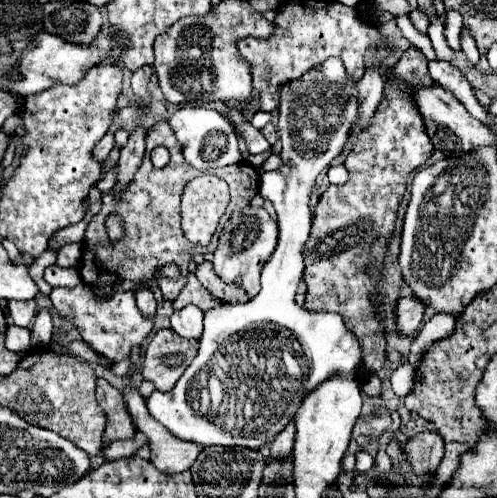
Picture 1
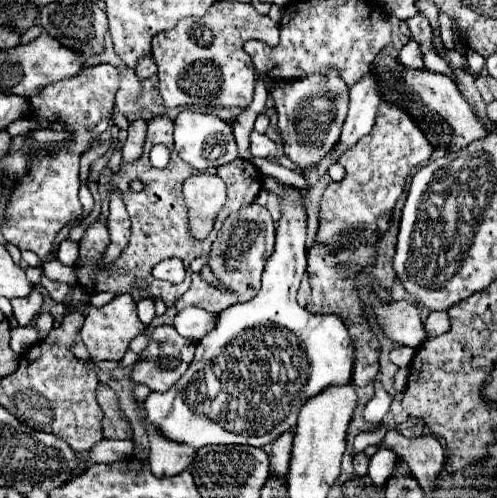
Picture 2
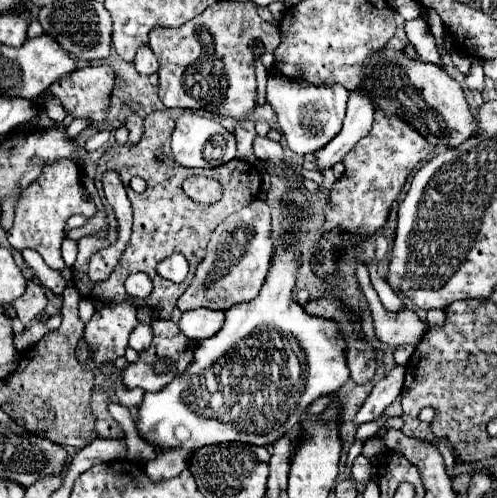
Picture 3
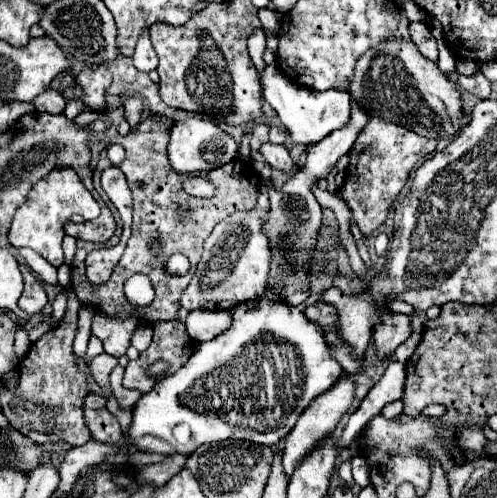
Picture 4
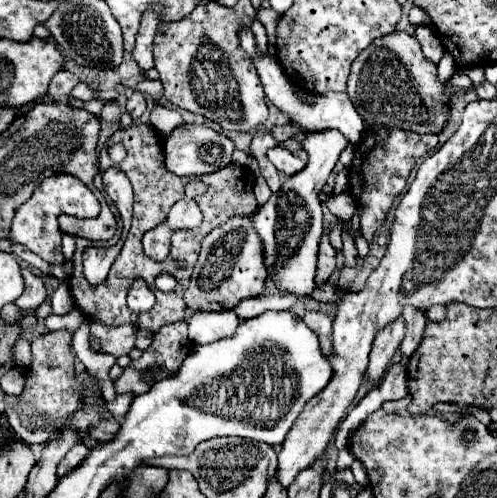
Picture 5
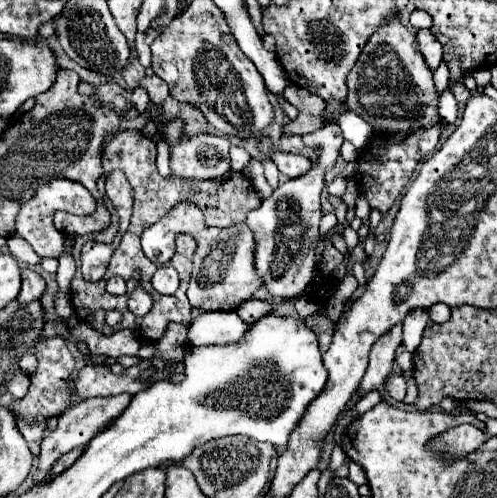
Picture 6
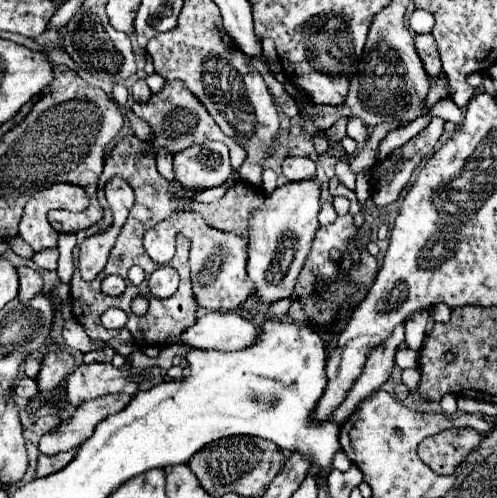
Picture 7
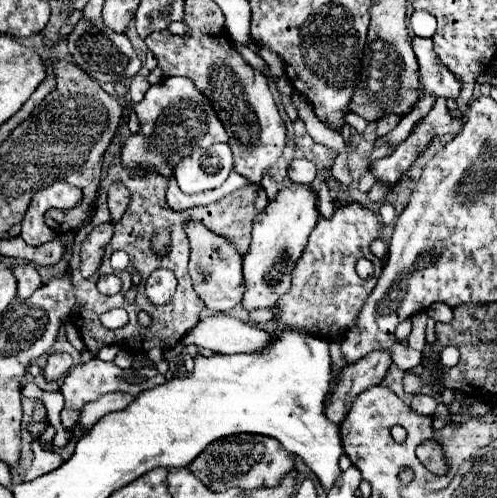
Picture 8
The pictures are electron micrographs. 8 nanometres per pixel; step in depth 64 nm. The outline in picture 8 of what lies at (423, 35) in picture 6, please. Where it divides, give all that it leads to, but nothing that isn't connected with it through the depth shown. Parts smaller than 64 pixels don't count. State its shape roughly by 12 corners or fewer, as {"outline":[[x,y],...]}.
{"outline":[[432,38],[412,40],[422,94],[456,98],[460,82],[432,48]]}

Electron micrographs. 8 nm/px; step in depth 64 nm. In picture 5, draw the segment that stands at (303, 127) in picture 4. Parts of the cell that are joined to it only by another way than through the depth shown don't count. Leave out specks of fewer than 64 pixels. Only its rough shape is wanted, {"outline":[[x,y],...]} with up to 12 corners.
{"outline":[[250,28],[240,44],[264,94],[302,134],[338,128],[352,144],[364,122],[348,94],[296,90],[276,58],[258,56]]}

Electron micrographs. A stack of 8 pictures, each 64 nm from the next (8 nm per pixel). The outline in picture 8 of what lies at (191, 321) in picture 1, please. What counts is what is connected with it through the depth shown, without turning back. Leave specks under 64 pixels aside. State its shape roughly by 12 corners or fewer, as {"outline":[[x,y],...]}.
{"outline":[[228,314],[202,318],[184,338],[220,354],[256,352],[272,336]]}

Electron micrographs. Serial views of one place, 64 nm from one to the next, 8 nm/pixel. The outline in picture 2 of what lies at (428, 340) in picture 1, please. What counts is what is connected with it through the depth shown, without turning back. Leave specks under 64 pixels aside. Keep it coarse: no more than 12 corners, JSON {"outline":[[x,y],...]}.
{"outline":[[430,312],[424,322],[426,336],[450,330],[446,312]]}

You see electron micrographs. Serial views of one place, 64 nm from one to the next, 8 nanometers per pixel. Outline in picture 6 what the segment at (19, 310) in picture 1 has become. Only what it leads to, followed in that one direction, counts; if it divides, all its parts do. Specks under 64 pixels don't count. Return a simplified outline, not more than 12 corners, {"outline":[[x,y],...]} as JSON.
{"outline":[[22,268],[20,304],[40,300],[44,278],[30,268]]}

